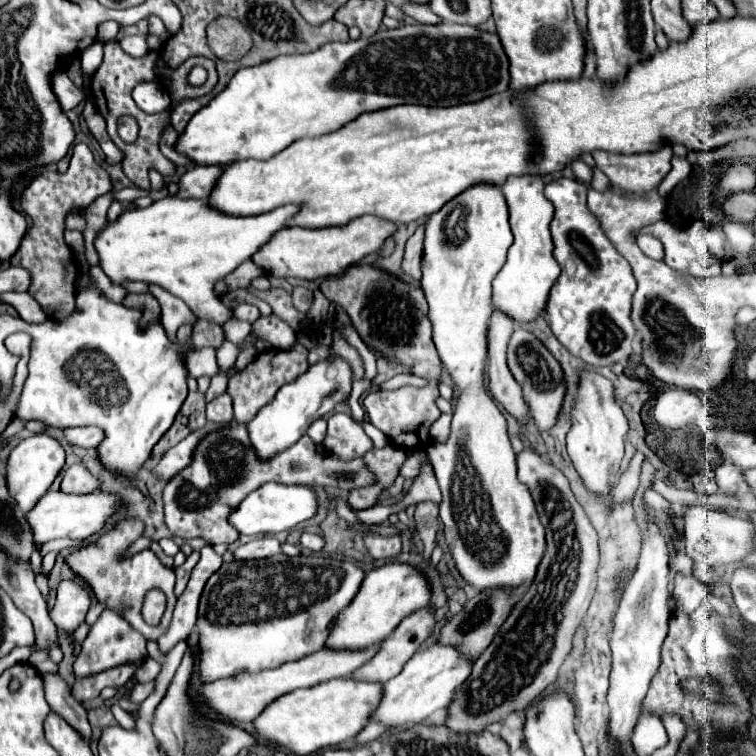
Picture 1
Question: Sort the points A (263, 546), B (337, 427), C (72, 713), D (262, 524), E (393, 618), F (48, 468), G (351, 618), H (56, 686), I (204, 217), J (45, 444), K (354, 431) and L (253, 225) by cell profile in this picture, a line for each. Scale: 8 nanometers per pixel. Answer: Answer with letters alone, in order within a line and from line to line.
A
B K
C H
D
E G
F J
I L

